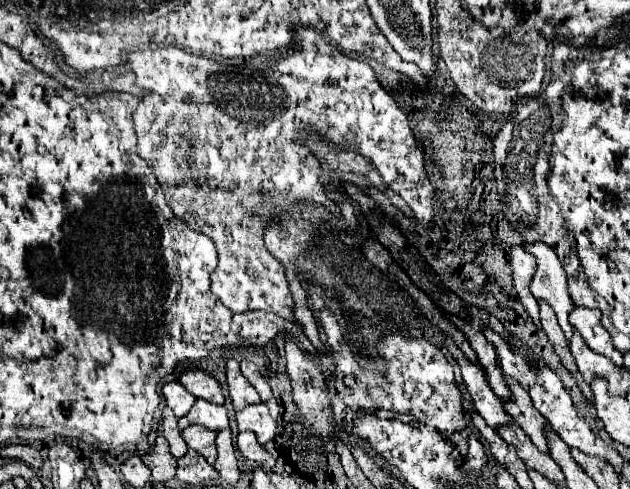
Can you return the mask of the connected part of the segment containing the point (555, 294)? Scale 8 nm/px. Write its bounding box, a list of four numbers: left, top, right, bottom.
[523,243,575,341]

